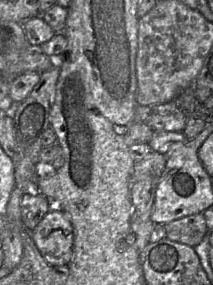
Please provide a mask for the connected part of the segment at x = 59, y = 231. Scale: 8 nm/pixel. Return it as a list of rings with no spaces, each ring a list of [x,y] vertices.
[[[53,207],[31,232],[34,245],[51,266],[68,265],[74,249],[74,229],[67,214]]]

